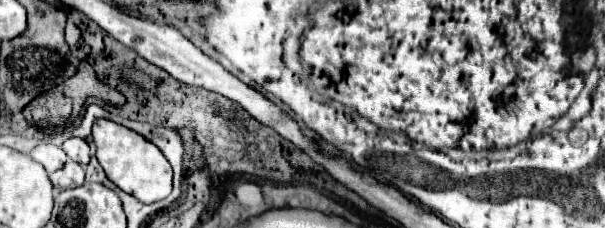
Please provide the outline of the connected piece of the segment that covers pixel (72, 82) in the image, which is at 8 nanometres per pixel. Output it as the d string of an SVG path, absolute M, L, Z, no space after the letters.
M86 60L80 62L78 72L62 84L62 92L64 92L64 96L68 96L72 100L72 118L78 116L78 112L82 110L82 104L90 96L96 96L112 106L122 106L126 102L126 98L120 92L112 90L110 86L102 84L96 78L94 70L90 68L90 64Z

